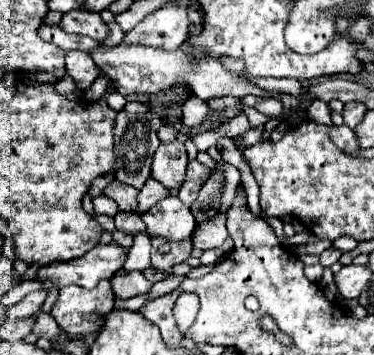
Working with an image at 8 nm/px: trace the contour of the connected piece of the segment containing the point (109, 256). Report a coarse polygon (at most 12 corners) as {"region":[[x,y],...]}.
{"region":[[98,243],[82,257],[42,267],[44,291],[94,289],[126,261],[124,247]]}

